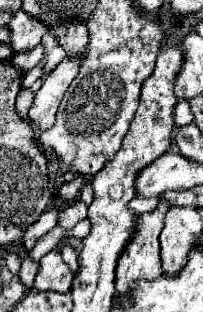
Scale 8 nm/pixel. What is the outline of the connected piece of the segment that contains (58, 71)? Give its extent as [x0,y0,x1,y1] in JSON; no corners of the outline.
[28,57,80,131]

